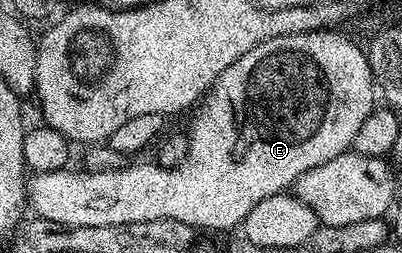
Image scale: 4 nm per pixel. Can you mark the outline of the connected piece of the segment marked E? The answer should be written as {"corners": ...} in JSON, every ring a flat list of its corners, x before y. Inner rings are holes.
{"corners":[[326,28,315,32,303,32,295,36,275,36,271,40,263,40,263,44,251,48,251,52,243,52,243,56,239,56,239,60,235,60,231,68,227,68,214,80,213,87,200,107,201,115,194,120,193,130,188,131,187,156,175,169,168,170,149,161,150,163,141,162,138,166,122,164,113,170,66,168,55,172,37,172,27,182,27,202,31,210,34,210,32,213,38,218,46,218,47,221,60,226,122,226,139,221,170,218,182,221,183,224,194,227,198,231,229,230,232,226,240,227,244,223,247,212,251,212,251,208,255,208,259,200,288,191,296,183,297,178,303,176,303,172,311,172,311,168,319,168,319,164,327,164,327,160,335,160,335,156,350,153,355,136,359,136,359,128,363,125,363,120,367,120,367,116,375,108,375,102,373,102,375,83,369,67,368,53,362,47,360,50,351,39,336,34,337,32,336,29]]}

